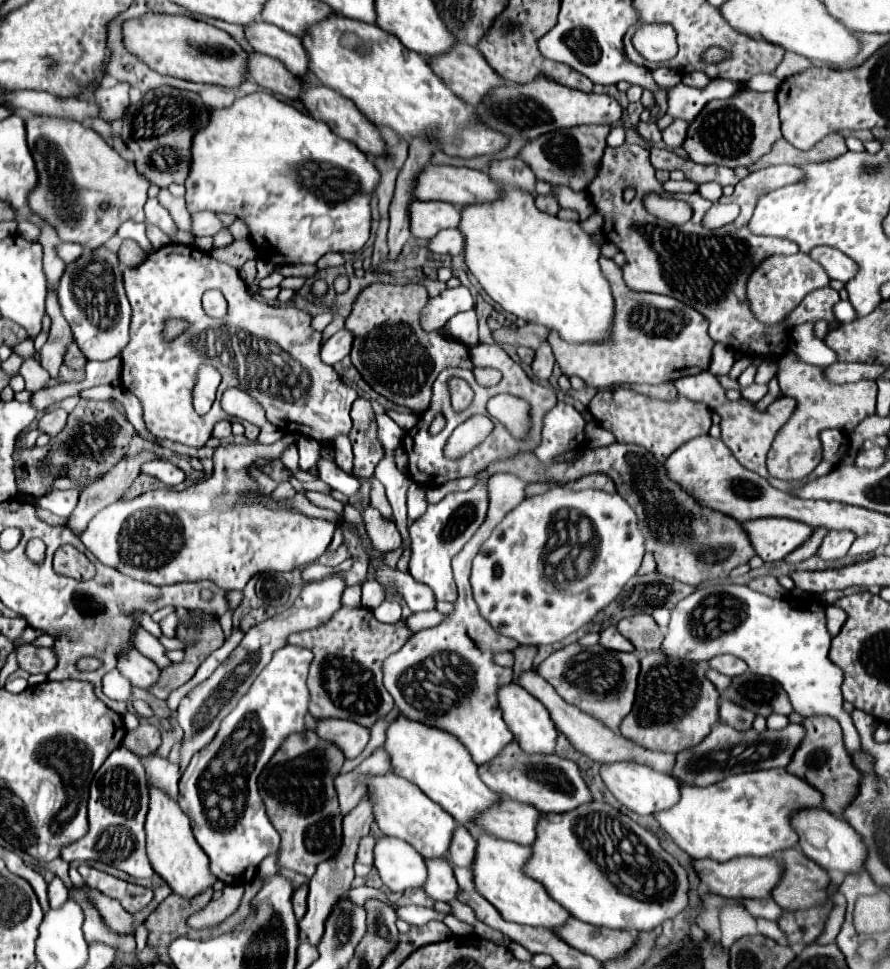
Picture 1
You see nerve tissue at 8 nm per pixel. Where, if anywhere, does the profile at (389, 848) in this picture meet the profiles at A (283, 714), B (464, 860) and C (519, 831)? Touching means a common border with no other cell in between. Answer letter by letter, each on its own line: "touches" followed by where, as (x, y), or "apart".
A: apart
B: apart
C: apart

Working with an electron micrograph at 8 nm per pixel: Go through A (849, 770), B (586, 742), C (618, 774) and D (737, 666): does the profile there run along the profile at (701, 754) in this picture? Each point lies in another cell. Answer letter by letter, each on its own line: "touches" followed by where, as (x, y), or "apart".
A: touches (800, 747)
B: touches (673, 764)
C: touches (675, 778)
D: apart

